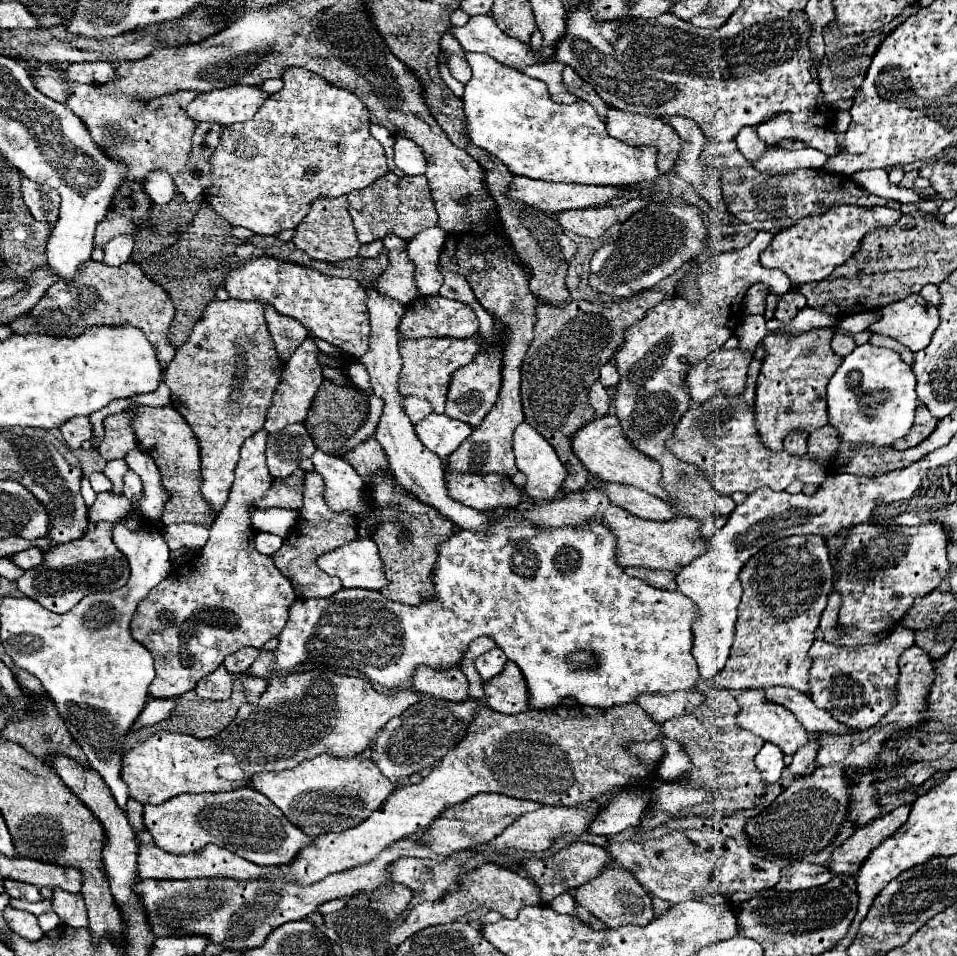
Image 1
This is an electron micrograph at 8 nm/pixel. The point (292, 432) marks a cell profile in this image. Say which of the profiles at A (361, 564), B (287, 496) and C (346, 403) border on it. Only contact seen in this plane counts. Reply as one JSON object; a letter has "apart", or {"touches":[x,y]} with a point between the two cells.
{"A":"apart","B":{"touches":[287,475]},"C":{"touches":[309,435]}}

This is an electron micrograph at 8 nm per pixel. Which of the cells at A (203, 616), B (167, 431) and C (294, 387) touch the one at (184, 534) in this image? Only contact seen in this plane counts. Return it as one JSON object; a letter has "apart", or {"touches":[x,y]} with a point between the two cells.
{"A":{"touches":[208,538]},"B":{"touches":[185,522]},"C":"apart"}

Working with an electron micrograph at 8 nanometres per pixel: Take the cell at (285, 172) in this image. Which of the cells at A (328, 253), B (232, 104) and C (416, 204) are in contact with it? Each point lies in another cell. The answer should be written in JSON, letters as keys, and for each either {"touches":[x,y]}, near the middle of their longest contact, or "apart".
{"A":{"touches":[314,200]},"B":{"touches":[251,117]},"C":{"touches":[367,185]}}

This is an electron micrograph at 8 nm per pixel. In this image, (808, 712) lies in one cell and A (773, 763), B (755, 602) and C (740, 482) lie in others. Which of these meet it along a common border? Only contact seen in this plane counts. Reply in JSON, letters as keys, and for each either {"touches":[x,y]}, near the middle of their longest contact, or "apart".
{"A":"apart","B":{"touches":[785,686]},"C":"apart"}

